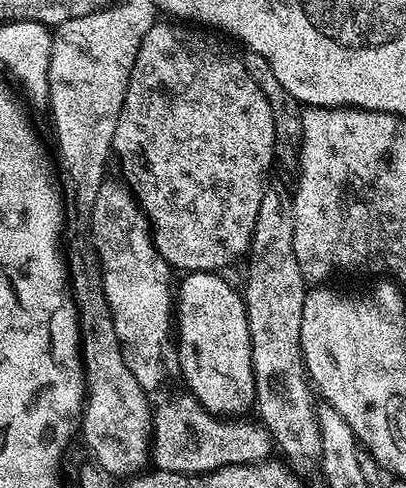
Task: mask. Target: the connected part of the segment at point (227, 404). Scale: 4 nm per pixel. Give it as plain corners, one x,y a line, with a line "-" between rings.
197,270
187,272
182,275
183,283
177,286
177,320
179,316
179,370
183,373
183,378
187,381
186,389
192,398
196,398
200,405
208,411
208,413
222,416
224,419
231,420
236,416
243,416
248,409
249,411
255,404
255,377
253,376
253,360
251,359
251,337
249,336
249,328
247,327
247,304
244,299
235,292
234,288
226,282
225,279
219,278
218,273
208,272
205,270

